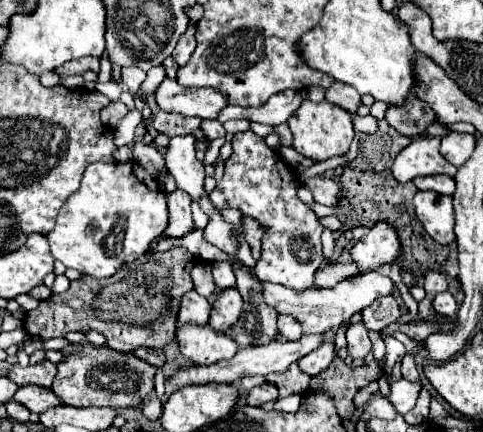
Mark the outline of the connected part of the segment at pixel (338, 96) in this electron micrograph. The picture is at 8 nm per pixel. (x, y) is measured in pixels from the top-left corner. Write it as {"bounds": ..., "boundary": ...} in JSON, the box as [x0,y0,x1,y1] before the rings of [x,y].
{"bounds":[325,81,361,113],"boundary":[[[335,81],[325,91],[325,99],[333,105],[347,109],[349,113],[355,113],[357,107],[361,105],[361,95],[357,95],[357,91],[353,91],[353,87],[349,87],[347,83],[339,83],[339,81]]]}

